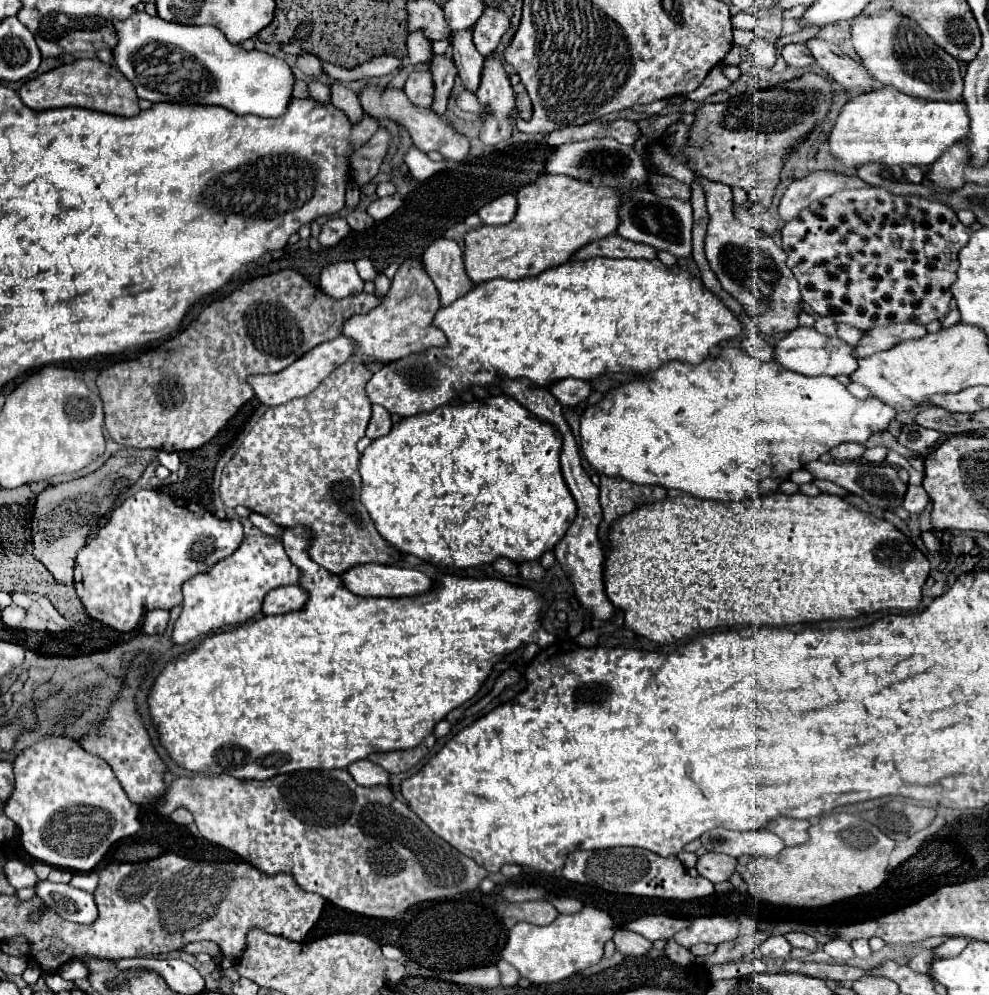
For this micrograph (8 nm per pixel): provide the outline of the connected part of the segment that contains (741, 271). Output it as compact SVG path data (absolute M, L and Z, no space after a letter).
M702 179L708 205L708 233L706 233L706 259L722 289L740 301L752 317L758 319L758 327L766 335L788 335L798 329L798 307L802 307L802 295L798 281L786 267L786 253L772 237L754 227L742 227L732 215L732 191L728 185Z

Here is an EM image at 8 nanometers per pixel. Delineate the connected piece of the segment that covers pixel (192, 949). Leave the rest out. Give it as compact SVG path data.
M202 941L202 943L190 943L188 947L184 947L184 951L186 953L208 953L208 955L212 955L212 957L216 957L218 959L218 963L222 963L222 959L224 959L224 955L222 955L222 951L220 951L220 947L216 945L216 943L210 943L210 941Z

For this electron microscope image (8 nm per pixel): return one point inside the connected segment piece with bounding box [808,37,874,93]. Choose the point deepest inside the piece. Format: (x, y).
(852, 76)

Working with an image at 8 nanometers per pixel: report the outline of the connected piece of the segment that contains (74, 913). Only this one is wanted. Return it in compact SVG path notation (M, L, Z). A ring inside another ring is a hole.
M48 879L38 881L36 895L42 899L46 907L50 907L56 915L74 923L92 923L98 917L98 909L94 897L86 891L74 889L72 885L50 883Z

